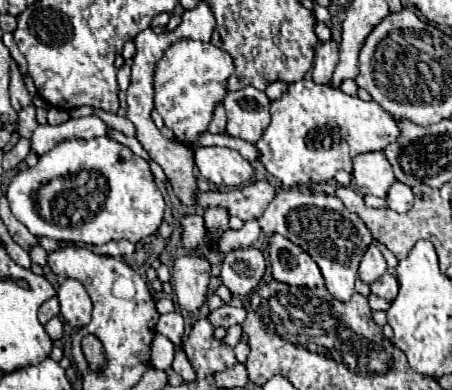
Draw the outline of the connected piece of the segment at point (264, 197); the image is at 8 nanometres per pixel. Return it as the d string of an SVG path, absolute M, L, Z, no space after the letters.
M265 180L251 182L235 190L221 190L221 192L197 190L195 192L197 204L203 210L207 210L209 206L225 208L229 216L239 216L243 222L257 220L267 208L267 204L273 200L273 196L275 196L275 188Z

